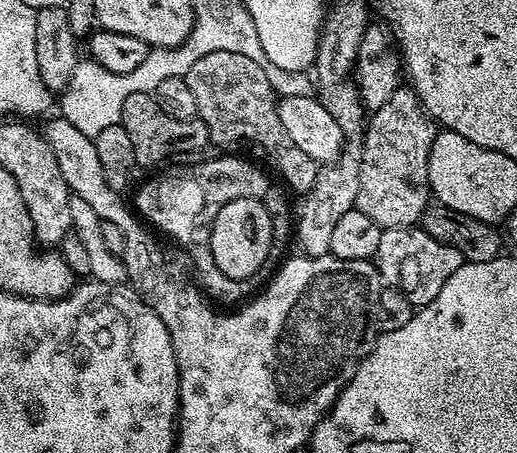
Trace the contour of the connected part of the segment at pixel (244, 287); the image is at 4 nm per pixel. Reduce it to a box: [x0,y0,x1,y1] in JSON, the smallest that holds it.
[135,156,253,303]

